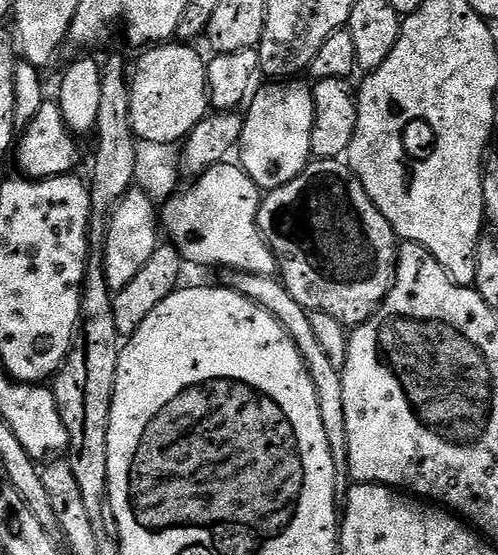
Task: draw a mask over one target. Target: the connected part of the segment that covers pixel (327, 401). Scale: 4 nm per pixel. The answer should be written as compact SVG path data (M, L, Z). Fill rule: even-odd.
M227 269L222 272L222 286L230 291L241 293L249 301L253 301L261 309L265 309L285 329L285 333L293 341L293 345L303 358L305 369L309 373L311 382L309 386L317 393L317 405L321 409L321 425L325 425L325 437L329 437L331 452L335 458L336 472L343 473L347 469L349 457L349 437L345 433L345 389L343 388L343 373L325 353L324 347L319 344L315 330L313 330L309 317L311 312L306 311L299 302L289 293L282 278L275 275L258 275L248 271Z

